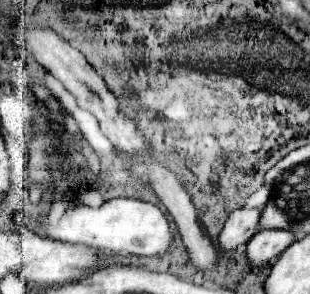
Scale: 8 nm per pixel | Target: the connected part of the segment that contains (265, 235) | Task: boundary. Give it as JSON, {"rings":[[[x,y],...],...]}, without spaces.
{"rings":[[[260,230],[246,244],[246,260],[250,266],[266,266],[294,242],[286,230]]]}

